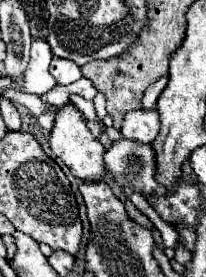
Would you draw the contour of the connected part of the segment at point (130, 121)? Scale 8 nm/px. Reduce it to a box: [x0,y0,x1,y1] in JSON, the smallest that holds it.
[120,109,160,143]

